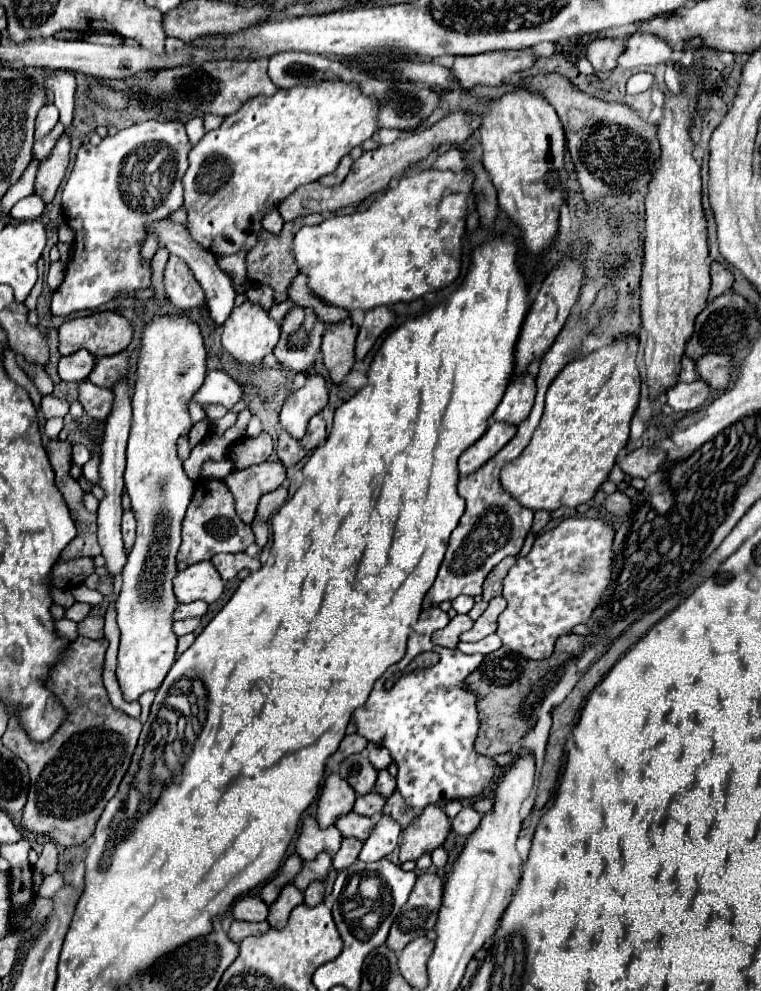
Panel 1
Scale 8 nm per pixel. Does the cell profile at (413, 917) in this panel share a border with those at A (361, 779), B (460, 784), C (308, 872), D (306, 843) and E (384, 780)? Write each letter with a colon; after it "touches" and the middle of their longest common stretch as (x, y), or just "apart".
A: apart
B: apart
C: apart
D: apart
E: apart

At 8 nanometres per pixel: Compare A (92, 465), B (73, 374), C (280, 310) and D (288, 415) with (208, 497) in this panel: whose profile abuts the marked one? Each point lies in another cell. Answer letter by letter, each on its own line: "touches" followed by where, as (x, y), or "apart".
A: apart
B: apart
C: apart
D: apart

